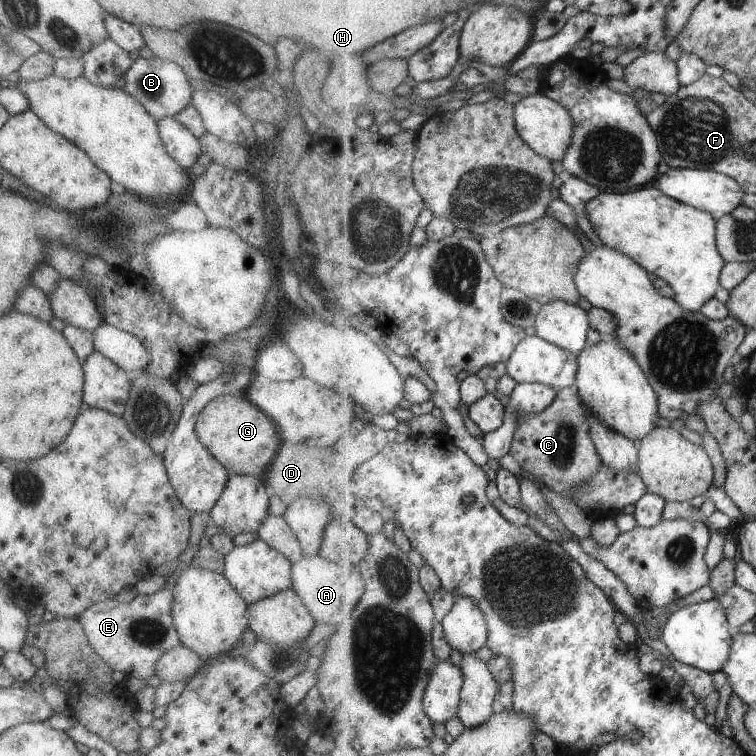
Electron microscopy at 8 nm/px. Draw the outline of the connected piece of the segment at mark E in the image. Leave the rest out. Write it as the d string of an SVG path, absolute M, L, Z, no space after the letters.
M162 587L150 595L137 593L133 600L118 603L114 598L88 606L77 616L86 639L96 655L112 670L121 671L125 676L136 679L147 679L154 674L154 664L169 649L180 644L177 631L172 623L170 608L173 602L173 587Z

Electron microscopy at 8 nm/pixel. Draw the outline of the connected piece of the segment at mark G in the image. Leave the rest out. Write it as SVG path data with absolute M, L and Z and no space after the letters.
M233 394L212 398L197 415L194 431L211 456L233 475L263 478L281 443L273 421L245 396Z

